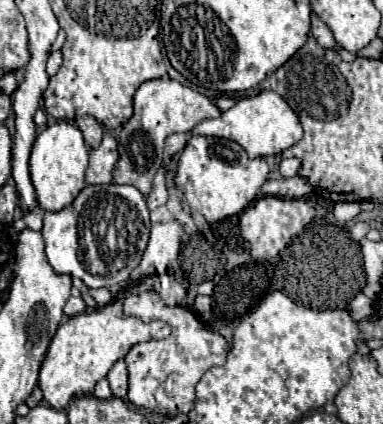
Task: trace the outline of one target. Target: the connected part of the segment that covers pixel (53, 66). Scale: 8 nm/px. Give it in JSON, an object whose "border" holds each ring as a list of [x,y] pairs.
{"border":[[[58,50],[49,56],[47,61],[47,66],[46,66],[46,71],[49,77],[52,77],[58,72],[62,64],[62,61],[63,61],[63,58],[62,58],[61,50]]]}

